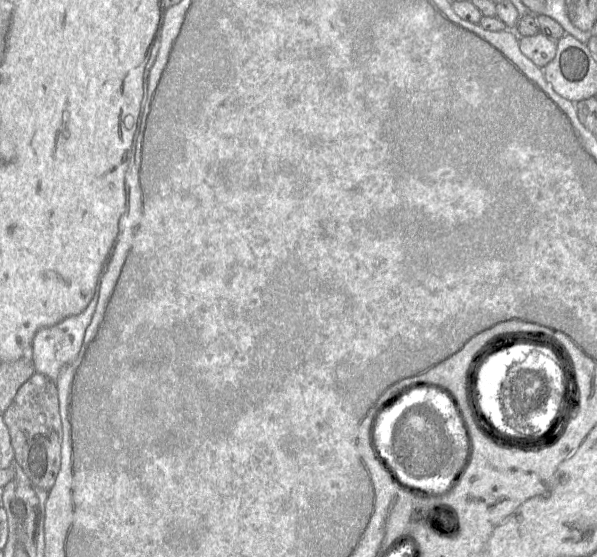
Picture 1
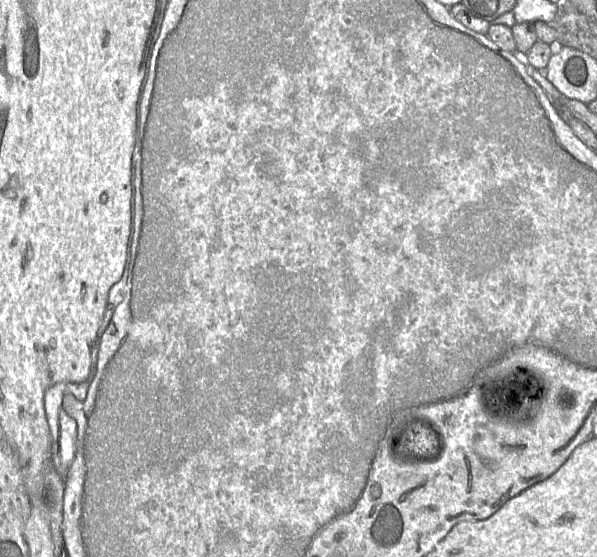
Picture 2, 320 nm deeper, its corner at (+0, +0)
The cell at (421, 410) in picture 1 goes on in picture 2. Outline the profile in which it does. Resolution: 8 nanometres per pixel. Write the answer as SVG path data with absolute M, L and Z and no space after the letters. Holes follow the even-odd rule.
M422 421L410 422L394 442L394 448L422 457L435 457L441 445L439 435L431 426Z

